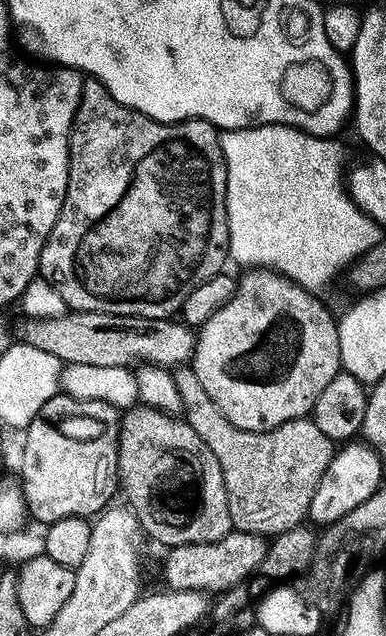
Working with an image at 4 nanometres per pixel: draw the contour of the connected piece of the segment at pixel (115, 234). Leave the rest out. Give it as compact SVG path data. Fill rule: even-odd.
M84 77L81 100L71 125L71 143L67 149L69 156L69 180L61 212L41 248L38 277L53 287L57 296L65 300L68 311L85 313L116 314L121 317L168 318L178 315L195 288L205 284L211 277L224 273L229 262L227 241L227 165L223 159L223 149L219 143L220 131L212 122L204 118L187 118L184 122L158 122L125 104L118 102L97 79Z

